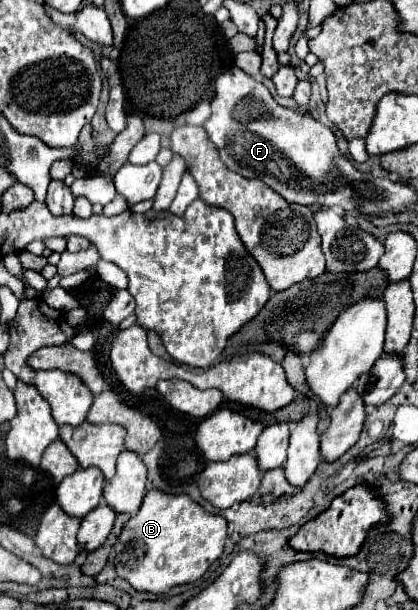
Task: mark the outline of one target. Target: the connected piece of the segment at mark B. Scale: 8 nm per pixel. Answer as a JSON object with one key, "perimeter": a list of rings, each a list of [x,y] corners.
{"perimeter":[[[149,490],[135,516],[123,526],[115,548],[115,570],[135,590],[163,594],[173,586],[193,582],[221,556],[227,520],[205,512],[187,494]]]}

